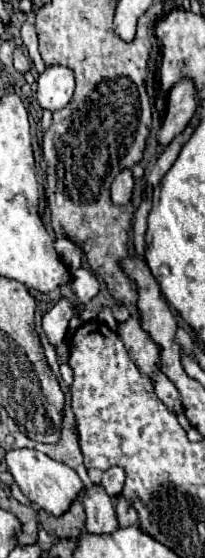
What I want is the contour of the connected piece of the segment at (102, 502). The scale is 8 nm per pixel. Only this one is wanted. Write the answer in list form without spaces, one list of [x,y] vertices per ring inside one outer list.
[[[95,484],[93,488],[85,488],[81,494],[81,502],[87,512],[87,526],[85,526],[87,532],[111,534],[115,532],[115,528],[119,528],[111,500],[99,484]]]

